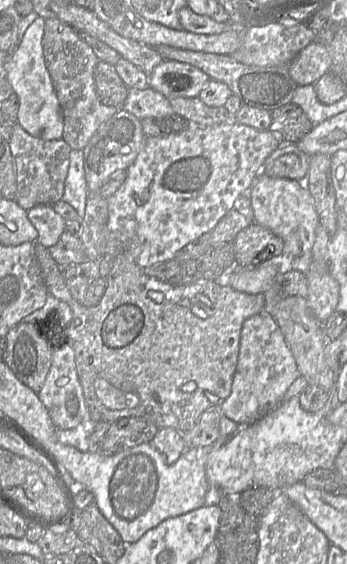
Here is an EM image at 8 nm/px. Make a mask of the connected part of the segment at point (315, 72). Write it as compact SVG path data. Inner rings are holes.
M317 41L303 48L288 64L289 74L298 86L314 84L331 70L328 45Z

